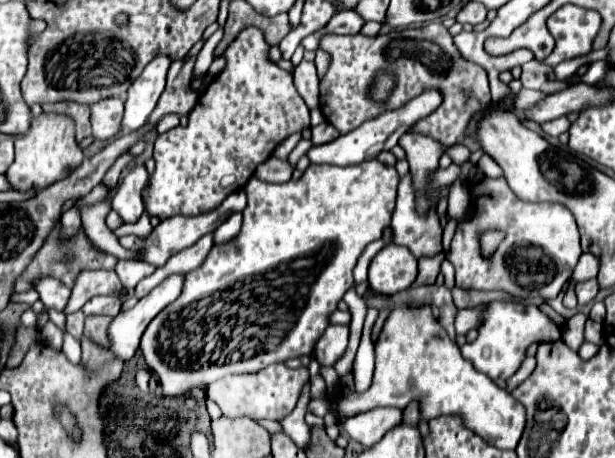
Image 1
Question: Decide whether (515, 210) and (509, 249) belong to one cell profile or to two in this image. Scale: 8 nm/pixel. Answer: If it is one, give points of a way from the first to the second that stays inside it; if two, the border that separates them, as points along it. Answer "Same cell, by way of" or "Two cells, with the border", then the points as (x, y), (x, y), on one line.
Same cell, by way of (516, 245)

